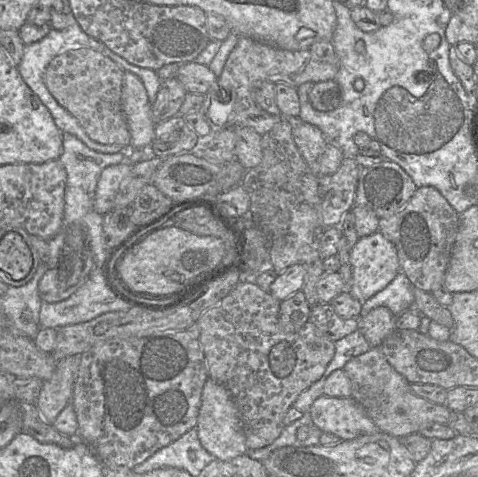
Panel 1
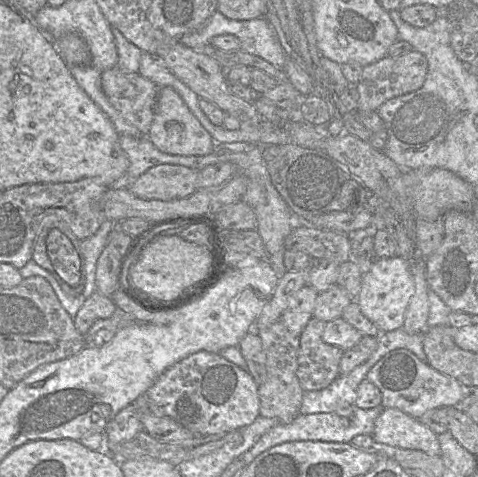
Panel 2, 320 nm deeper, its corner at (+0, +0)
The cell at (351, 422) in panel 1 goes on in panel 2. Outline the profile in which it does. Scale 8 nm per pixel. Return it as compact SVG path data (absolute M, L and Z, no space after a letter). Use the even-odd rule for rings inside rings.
M386 408L375 421L372 439L379 446L422 451L440 456L438 436L427 426L404 412Z

